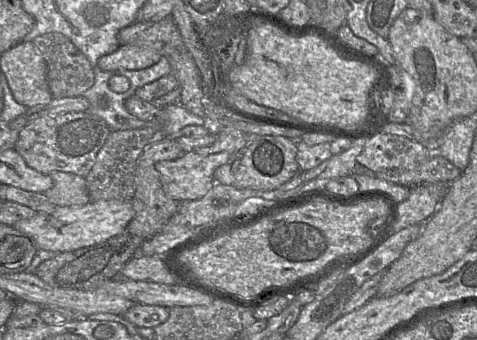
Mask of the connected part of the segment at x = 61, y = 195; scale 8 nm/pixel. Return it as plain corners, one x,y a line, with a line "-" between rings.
61,171
49,175
54,185
44,194
57,207
83,206
91,201
84,177

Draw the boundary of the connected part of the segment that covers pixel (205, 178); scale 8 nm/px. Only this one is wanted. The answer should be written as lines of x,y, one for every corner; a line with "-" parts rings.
210,127
209,134
217,136
211,146
186,152
176,160
163,160
155,164
163,191
176,202
194,201
206,195
214,185
215,170
225,164
232,154
242,149
248,142
248,136
233,127

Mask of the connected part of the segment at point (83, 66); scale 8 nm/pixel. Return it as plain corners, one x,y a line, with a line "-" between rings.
50,32
37,36
32,43
46,62
46,77
53,98
82,96
92,87
95,80
93,67
69,38
58,32

